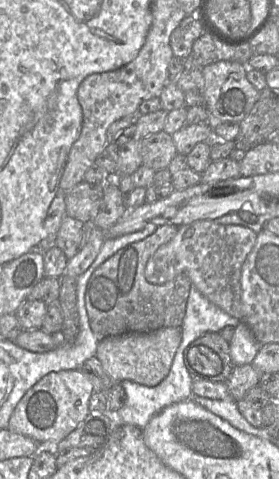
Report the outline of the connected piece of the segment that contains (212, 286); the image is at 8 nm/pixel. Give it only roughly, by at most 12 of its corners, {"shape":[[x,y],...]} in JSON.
{"shape":[[197,220],[148,260],[243,320],[241,269],[257,233]]}

